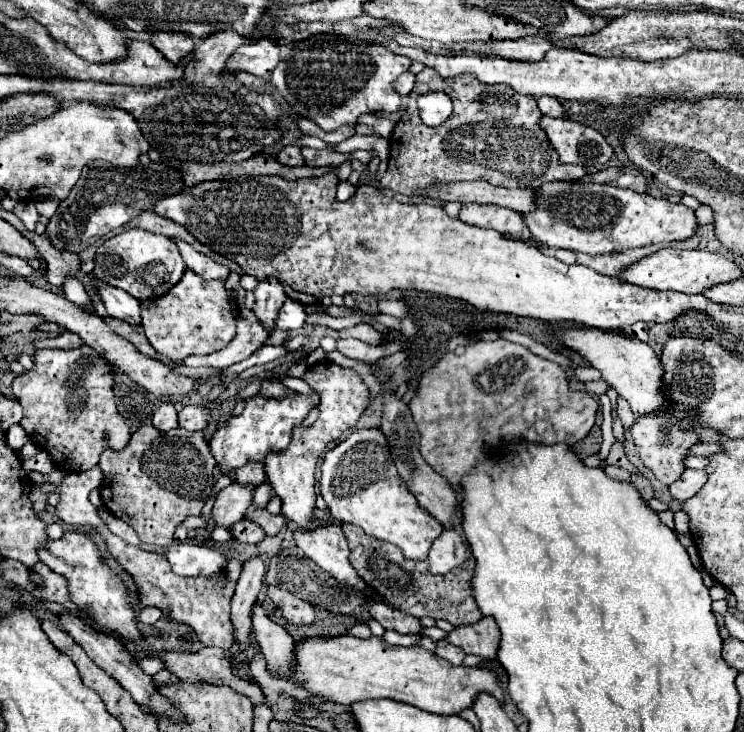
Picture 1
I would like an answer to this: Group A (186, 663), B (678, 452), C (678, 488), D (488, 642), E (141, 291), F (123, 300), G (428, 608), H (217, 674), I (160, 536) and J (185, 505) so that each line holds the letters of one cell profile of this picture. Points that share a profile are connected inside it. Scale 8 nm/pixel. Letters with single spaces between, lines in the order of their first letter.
A H
B
C
D
E
F
G
I J

